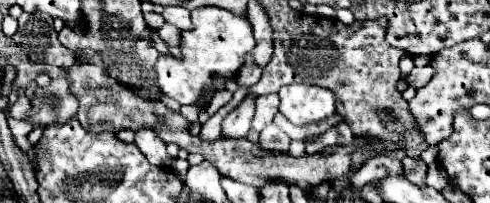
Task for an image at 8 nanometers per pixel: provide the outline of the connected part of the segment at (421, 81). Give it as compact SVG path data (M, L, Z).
M426 65L426 67L414 67L412 73L410 73L410 77L408 77L408 83L414 89L420 89L420 87L424 87L432 79L434 73L436 73L436 69L430 67L430 65Z

